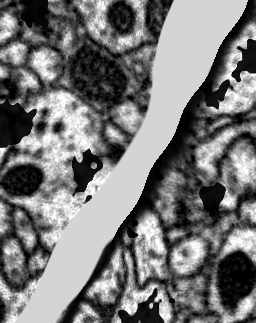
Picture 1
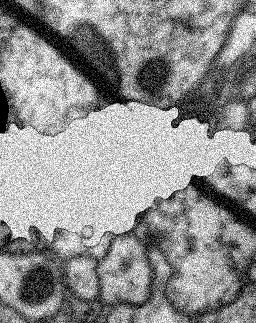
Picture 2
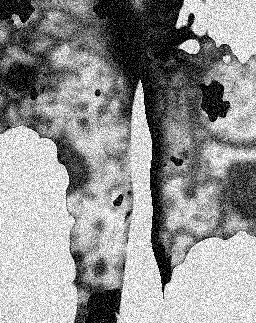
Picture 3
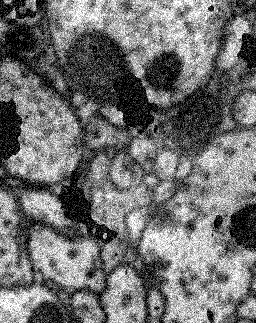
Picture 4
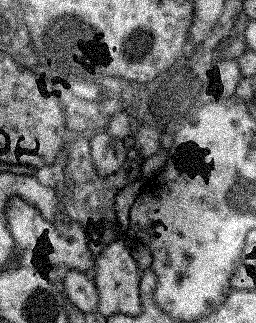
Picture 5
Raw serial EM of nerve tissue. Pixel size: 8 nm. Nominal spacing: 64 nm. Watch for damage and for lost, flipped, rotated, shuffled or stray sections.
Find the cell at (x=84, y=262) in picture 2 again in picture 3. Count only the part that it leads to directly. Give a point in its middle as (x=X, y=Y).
(x=184, y=246)

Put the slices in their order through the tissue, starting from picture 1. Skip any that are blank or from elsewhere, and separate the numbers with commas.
1, 5, 4, 2, 3

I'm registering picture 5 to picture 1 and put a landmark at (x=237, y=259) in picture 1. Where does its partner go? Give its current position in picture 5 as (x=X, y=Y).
(x=41, y=297)

